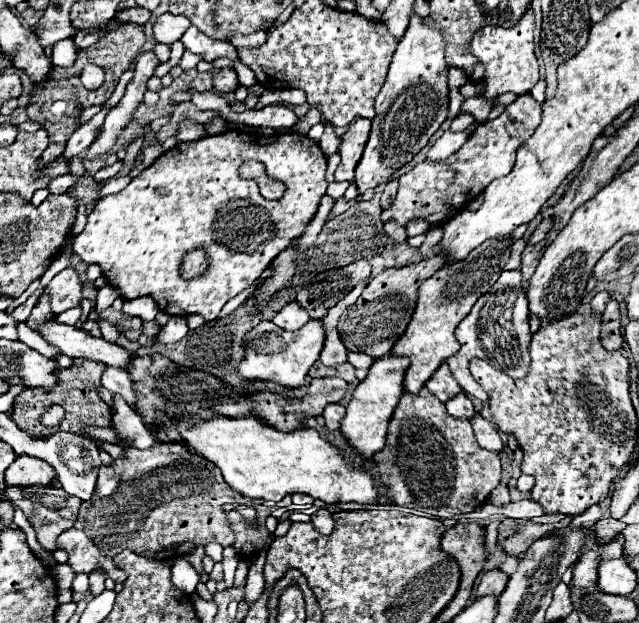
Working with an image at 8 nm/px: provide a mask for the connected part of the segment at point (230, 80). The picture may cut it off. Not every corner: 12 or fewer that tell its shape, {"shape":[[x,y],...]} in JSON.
{"shape":[[222,68],[214,76],[214,92],[224,94],[238,86],[232,68]]}

